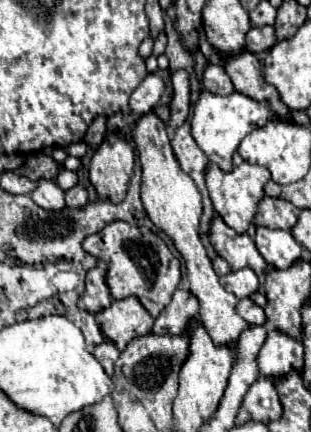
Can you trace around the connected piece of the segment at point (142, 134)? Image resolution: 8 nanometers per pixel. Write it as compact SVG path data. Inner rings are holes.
M153 112L139 118L133 138L135 146L139 148L139 160L143 166L143 186L141 186L143 206L151 222L173 240L175 248L185 258L187 278L191 278L191 292L197 296L201 304L199 320L209 332L209 336L213 336L213 344L229 344L229 348L237 350L237 340L241 338L241 332L249 328L249 324L241 320L241 316L237 316L239 298L233 296L231 292L225 292L225 288L219 284L219 276L215 274L207 250L201 242L199 236L199 224L203 214L201 192L193 184L193 178L181 172L177 156L171 148L171 140L167 136L167 128Z

